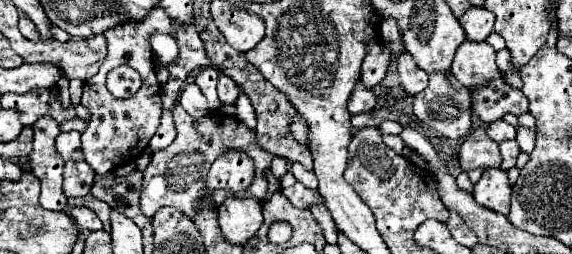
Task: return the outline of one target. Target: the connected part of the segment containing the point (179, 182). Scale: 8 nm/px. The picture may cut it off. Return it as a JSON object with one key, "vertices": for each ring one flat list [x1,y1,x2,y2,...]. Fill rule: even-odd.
{"vertices":[[180,105,172,109,172,115,174,115,174,125,176,125,176,139,170,147,154,153,150,165,144,171,140,209,148,219,152,219,156,211,166,205,178,207,184,215,194,217,198,213,198,203,200,203,204,181,206,181,206,173,210,165,226,151,244,151,254,161,256,173,254,173,252,185,244,191,238,191,238,197,262,199,266,195,268,181,264,177,264,171,268,169,272,155,258,147,254,133,240,119,228,117,224,113,214,113,210,119,190,119,190,115,186,115,186,111]]}

